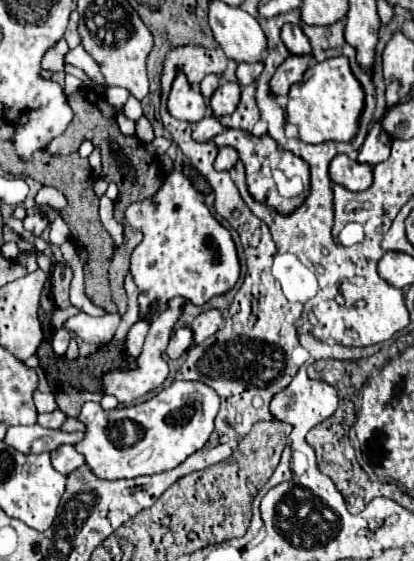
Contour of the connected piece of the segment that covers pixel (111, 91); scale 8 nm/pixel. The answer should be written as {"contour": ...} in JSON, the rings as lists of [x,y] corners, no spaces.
{"contour":[[[107,88],[107,92],[105,92],[105,100],[117,110],[125,106],[129,96],[131,96],[131,92],[127,88]]]}

